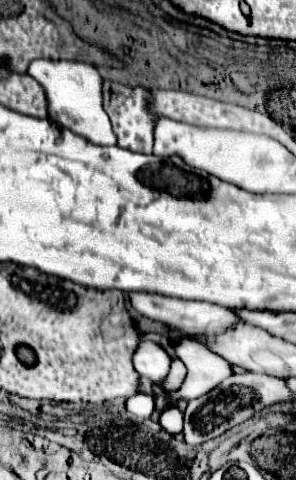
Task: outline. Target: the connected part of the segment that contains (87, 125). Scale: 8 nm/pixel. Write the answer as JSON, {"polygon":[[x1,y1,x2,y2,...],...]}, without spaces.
{"polygon":[[33,60,27,74,41,82,45,88,45,96,49,102,49,118,71,130,73,134,81,134,93,144,99,146,115,146,115,134,111,130,109,118,105,118,102,98,103,79,95,66,71,62,71,60]]}

